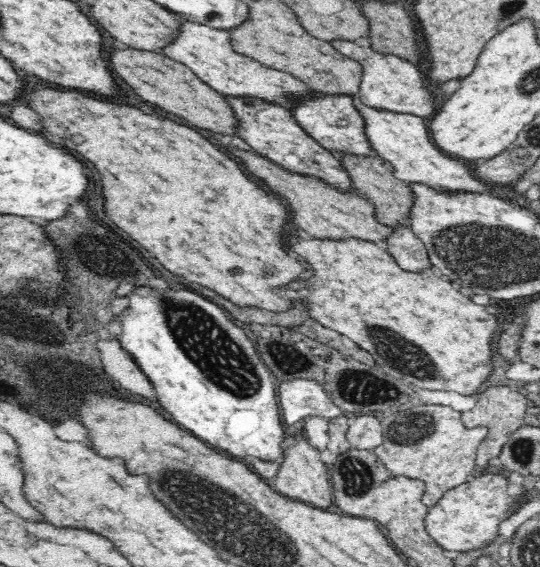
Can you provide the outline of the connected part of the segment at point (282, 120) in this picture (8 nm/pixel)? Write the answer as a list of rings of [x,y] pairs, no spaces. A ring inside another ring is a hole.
[[[224,95],[224,98],[234,110],[235,118],[238,120],[235,135],[247,142],[261,157],[266,157],[291,172],[313,175],[341,191],[356,193],[356,190],[352,190],[348,172],[345,172],[336,154],[323,148],[314,138],[311,138],[297,124],[288,108],[249,96]]]

